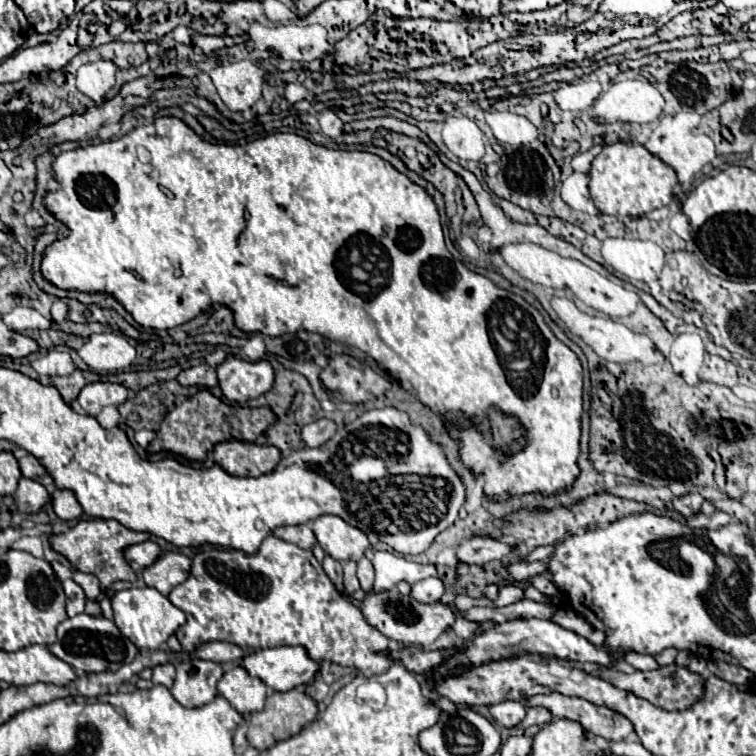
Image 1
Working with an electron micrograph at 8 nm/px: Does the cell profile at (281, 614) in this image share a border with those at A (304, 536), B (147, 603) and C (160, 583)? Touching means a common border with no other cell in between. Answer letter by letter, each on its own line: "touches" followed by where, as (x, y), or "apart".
A: touches (290, 542)
B: touches (181, 610)
C: touches (184, 580)

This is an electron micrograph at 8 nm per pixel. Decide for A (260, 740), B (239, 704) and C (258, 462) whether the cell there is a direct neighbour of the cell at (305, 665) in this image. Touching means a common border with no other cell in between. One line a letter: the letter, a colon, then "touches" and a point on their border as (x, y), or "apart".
A: touches (286, 690)
B: touches (254, 676)
C: apart

